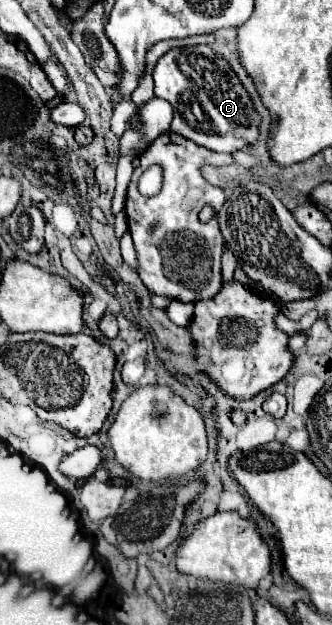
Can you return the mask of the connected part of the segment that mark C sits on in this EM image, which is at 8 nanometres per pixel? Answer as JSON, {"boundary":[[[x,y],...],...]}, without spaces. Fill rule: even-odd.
{"boundary":[[[194,45],[194,47],[182,47],[182,49],[168,51],[164,57],[158,59],[152,77],[154,77],[154,95],[160,99],[166,99],[174,109],[174,119],[172,119],[170,131],[174,131],[210,151],[216,151],[216,153],[234,153],[234,151],[242,149],[244,145],[250,145],[256,141],[260,117],[254,111],[252,101],[246,95],[246,91],[240,85],[234,71],[208,45]]]}

